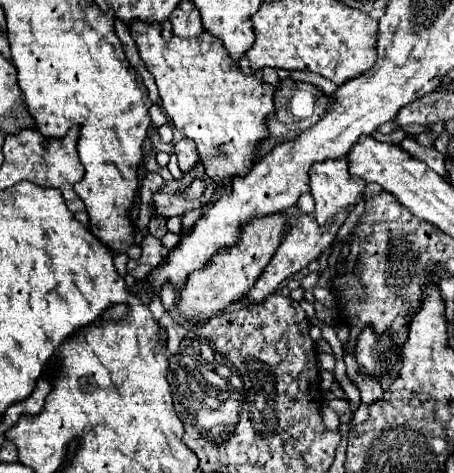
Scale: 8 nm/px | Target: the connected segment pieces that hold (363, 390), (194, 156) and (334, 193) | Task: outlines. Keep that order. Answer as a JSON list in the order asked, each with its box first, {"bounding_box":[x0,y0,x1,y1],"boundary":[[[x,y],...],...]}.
[{"bounding_box":[343,352,385,405],"boundary":[[[344,352],[343,358],[348,377],[360,390],[361,402],[371,405],[380,400],[385,392],[380,383],[376,379],[359,372],[355,358],[352,355]]]},{"bounding_box":[176,138,198,172],"boundary":[[[184,138],[180,142],[176,142],[176,156],[178,156],[178,166],[182,172],[190,172],[194,168],[194,164],[198,162],[198,152],[196,152],[196,144],[192,144],[192,140]]]},{"bounding_box":[310,158,364,224],"boundary":[[[336,158],[336,160],[324,160],[318,164],[312,164],[310,168],[310,194],[316,202],[316,222],[324,224],[328,218],[332,218],[338,210],[348,208],[352,204],[358,204],[364,196],[364,180],[356,180],[350,172],[348,172],[348,158]]]}]

